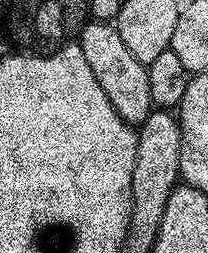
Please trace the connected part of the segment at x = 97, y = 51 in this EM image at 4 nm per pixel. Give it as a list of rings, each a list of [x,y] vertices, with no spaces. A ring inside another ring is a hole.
[[[88,21],[77,35],[77,45],[85,56],[85,64],[93,68],[93,76],[97,76],[97,84],[101,84],[101,92],[109,96],[109,104],[121,116],[121,120],[132,128],[141,125],[153,109],[149,96],[149,76],[145,63],[137,60],[129,48],[115,31],[114,25],[109,22]]]

